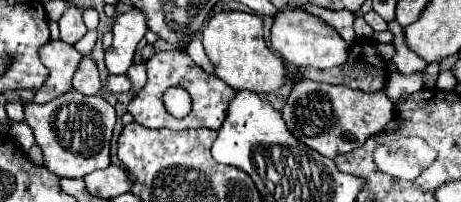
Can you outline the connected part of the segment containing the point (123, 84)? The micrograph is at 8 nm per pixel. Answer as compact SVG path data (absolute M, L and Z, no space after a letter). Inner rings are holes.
M110 76L106 86L110 92L128 92L132 88L132 82L128 76Z

